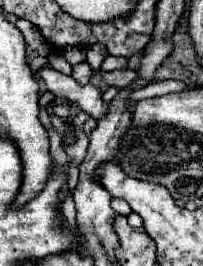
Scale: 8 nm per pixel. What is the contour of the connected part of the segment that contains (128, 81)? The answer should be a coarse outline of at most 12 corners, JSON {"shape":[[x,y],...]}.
{"shape":[[130,69],[104,73],[104,83],[118,89],[138,81]]}

